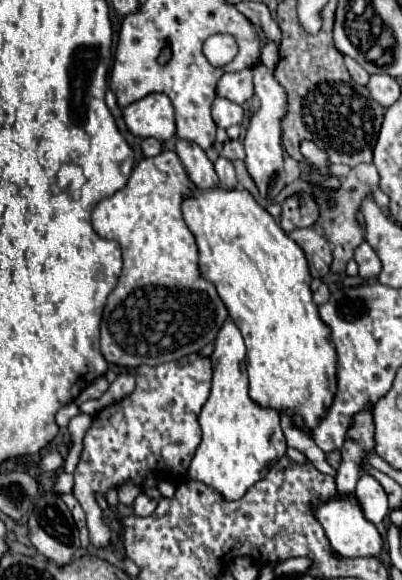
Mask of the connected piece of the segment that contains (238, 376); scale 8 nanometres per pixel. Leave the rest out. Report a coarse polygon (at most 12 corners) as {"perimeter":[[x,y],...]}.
{"perimeter":[[227,319],[189,479],[239,499],[287,451]]}

